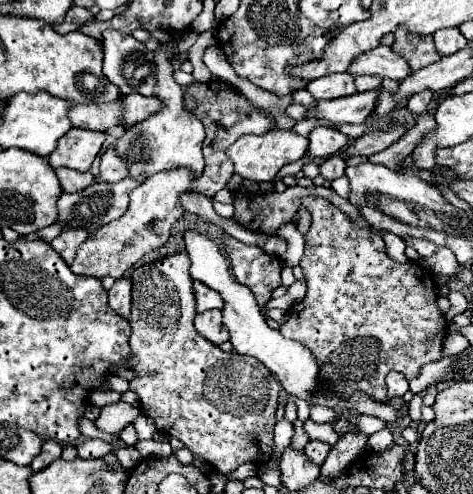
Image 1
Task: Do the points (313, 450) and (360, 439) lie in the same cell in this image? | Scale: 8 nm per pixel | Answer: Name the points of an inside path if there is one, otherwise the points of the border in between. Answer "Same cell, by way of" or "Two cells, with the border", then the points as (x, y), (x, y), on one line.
Two cells, with the border (320, 467), (322, 467), (322, 464), (324, 464), (324, 462), (326, 461), (326, 458), (330, 453), (331, 447)

